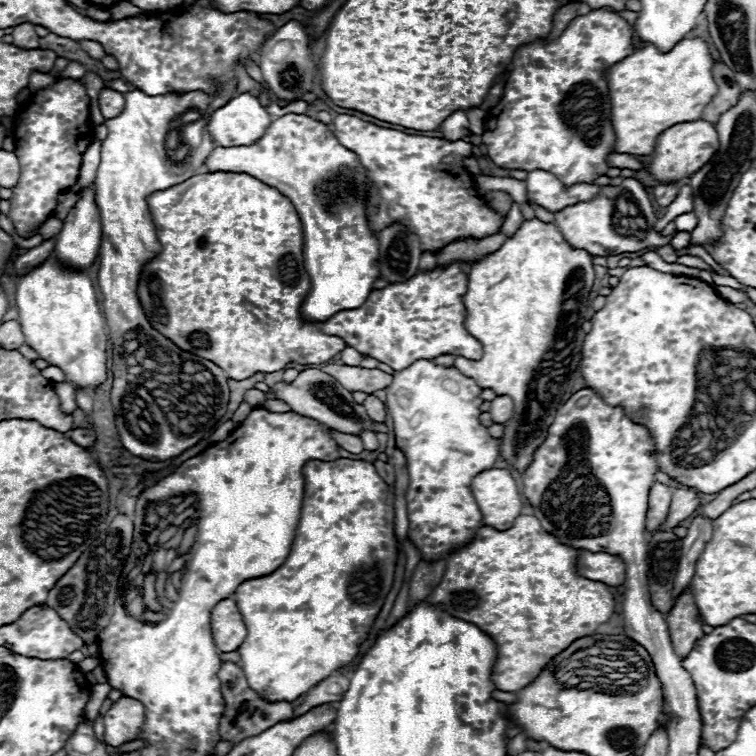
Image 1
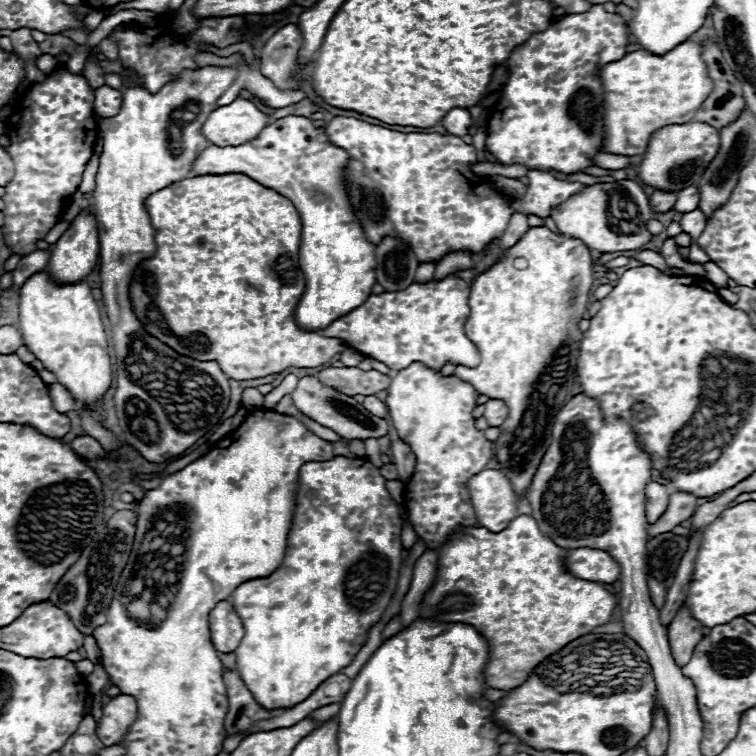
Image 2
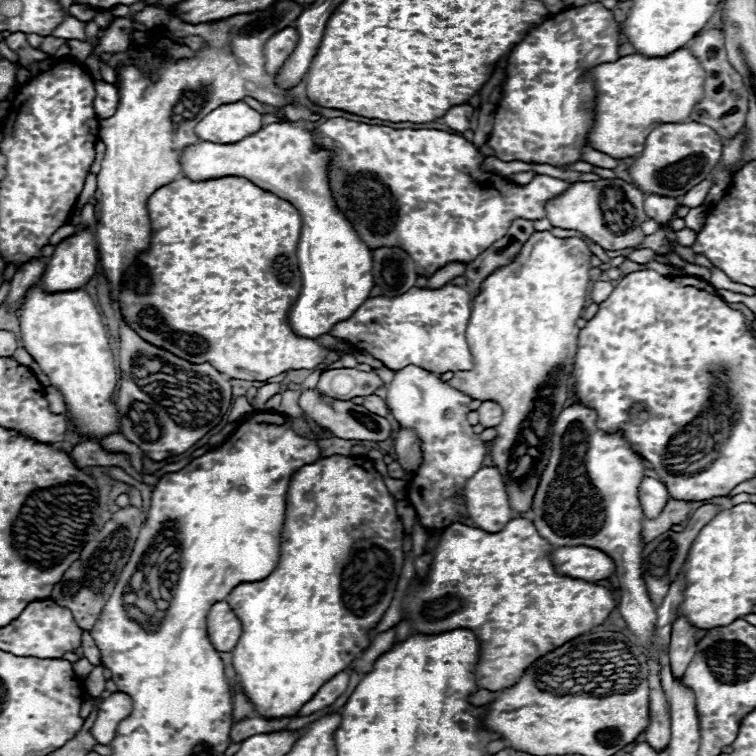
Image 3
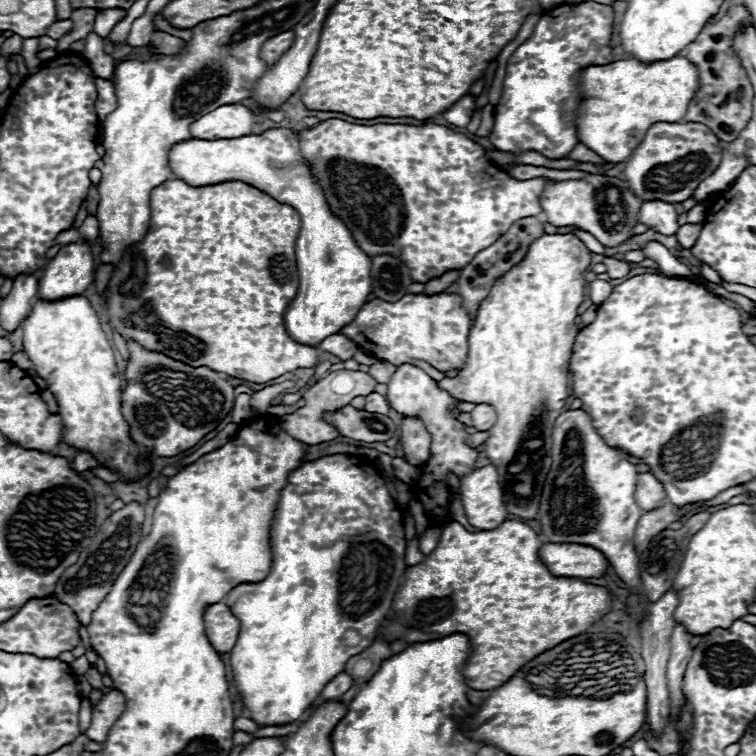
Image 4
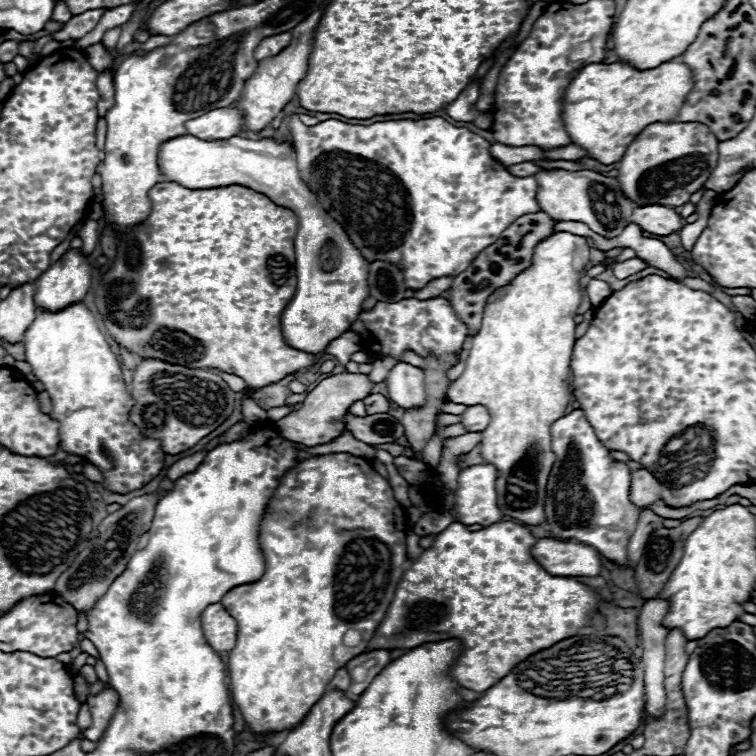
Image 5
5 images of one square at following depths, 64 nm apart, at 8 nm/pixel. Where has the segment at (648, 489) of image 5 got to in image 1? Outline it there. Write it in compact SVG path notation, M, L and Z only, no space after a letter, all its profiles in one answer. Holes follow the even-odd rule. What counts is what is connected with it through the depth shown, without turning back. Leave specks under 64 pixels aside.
M656 482L648 494L648 512L646 512L646 530L648 532L660 530L660 524L664 524L664 520L668 518L670 502L672 502L670 488L666 484Z

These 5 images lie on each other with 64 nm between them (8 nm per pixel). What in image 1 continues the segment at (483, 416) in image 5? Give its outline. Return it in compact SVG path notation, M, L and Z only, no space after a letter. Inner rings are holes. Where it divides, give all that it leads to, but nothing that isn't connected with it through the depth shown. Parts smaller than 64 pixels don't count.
M496 396L492 400L492 406L490 406L490 416L492 416L492 422L506 422L512 418L512 412L514 412L514 404L508 396Z

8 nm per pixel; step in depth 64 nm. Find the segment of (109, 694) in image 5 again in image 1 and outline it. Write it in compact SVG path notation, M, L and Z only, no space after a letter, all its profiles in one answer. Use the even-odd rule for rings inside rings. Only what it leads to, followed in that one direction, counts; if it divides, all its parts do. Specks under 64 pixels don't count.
M122 696L106 714L104 714L104 740L110 746L122 746L138 738L144 726L144 706L128 696Z

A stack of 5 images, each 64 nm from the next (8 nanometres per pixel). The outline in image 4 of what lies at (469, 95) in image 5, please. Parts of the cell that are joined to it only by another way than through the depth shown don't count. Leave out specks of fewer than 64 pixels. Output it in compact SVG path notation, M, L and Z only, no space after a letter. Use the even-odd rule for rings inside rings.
M464 96L462 100L458 100L456 104L452 104L446 112L444 118L458 128L466 128L470 124L470 118L474 114L474 98L472 96Z

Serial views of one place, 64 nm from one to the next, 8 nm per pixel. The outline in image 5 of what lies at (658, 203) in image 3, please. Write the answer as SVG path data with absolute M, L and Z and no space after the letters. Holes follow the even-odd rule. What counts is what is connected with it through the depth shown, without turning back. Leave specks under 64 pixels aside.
M650 204L644 208L636 208L632 212L632 222L638 224L642 230L660 234L660 236L668 236L682 228L680 214L676 214L672 208L662 206L662 204Z

